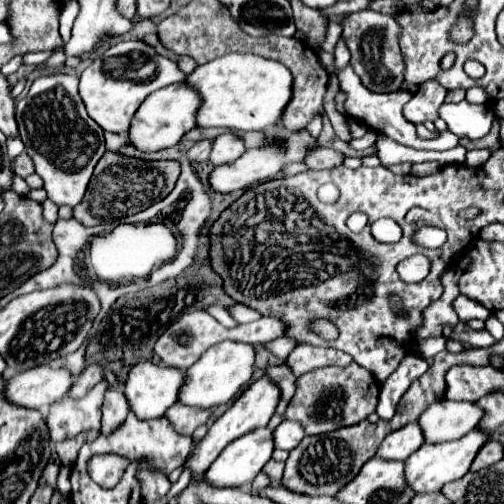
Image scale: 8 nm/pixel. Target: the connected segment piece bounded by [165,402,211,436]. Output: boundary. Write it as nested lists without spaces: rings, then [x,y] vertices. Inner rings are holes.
[[[173,404],[169,412],[165,412],[165,418],[173,422],[173,428],[181,432],[183,436],[191,436],[197,426],[205,424],[211,416],[211,410],[199,410],[199,408],[189,408],[183,404]]]

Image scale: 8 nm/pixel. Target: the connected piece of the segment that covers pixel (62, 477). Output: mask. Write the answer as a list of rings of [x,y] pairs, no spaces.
[[[59,464],[59,476],[57,476],[57,488],[67,496],[69,494],[69,466]]]

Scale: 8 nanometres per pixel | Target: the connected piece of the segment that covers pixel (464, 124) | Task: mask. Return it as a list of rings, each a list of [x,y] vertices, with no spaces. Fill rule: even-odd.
[[[461,100],[457,104],[441,104],[439,112],[445,118],[447,128],[457,138],[469,138],[469,140],[487,136],[495,118],[489,104],[471,104],[467,100]]]

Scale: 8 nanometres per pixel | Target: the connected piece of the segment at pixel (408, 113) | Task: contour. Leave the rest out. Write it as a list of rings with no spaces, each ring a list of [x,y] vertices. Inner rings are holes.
[[[435,82],[421,84],[421,90],[405,104],[405,120],[411,124],[423,124],[425,120],[437,118],[437,108],[443,102],[447,90]]]

